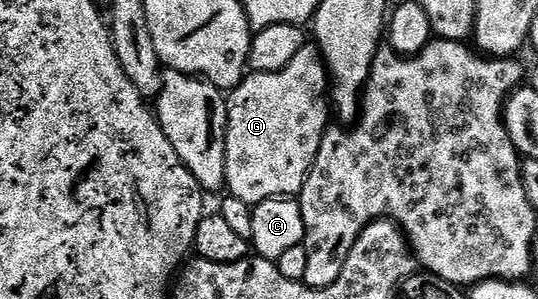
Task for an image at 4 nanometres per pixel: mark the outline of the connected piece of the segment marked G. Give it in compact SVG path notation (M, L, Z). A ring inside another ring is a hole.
M316 45L295 53L295 61L279 73L249 73L227 95L227 137L225 138L225 187L232 198L250 205L268 199L300 196L319 145L331 126L331 76Z

